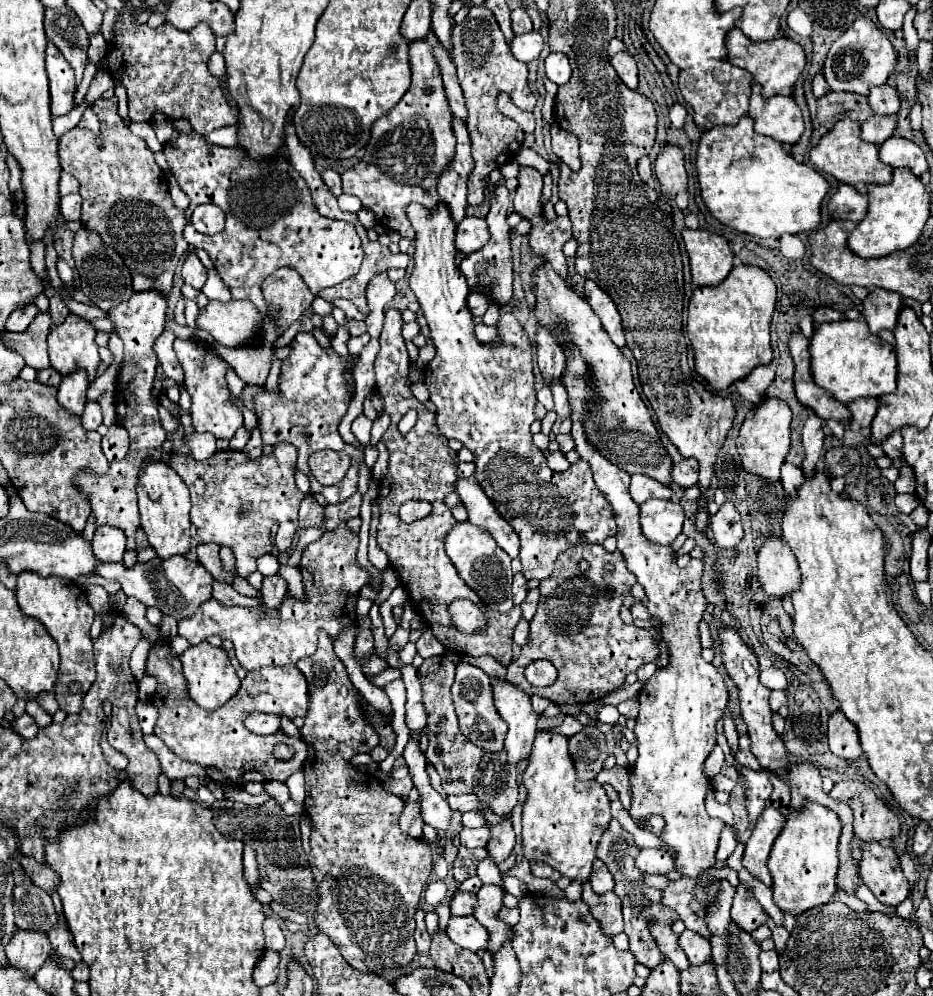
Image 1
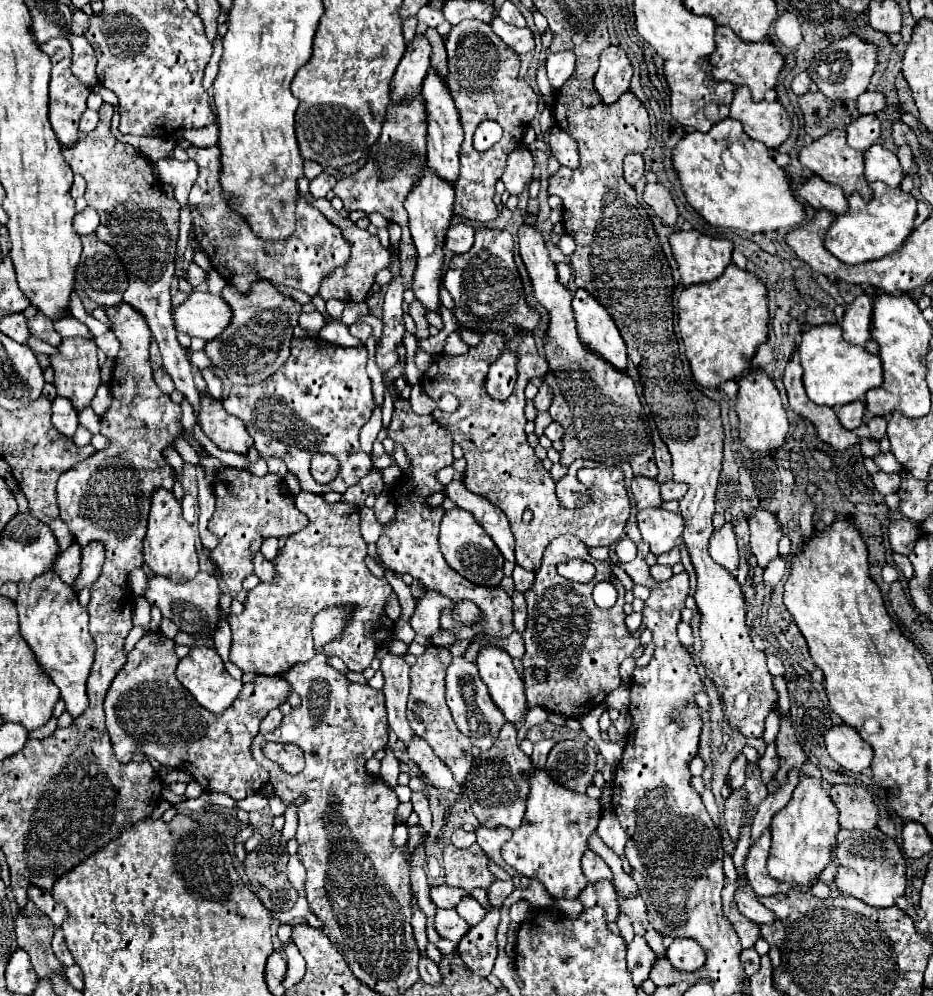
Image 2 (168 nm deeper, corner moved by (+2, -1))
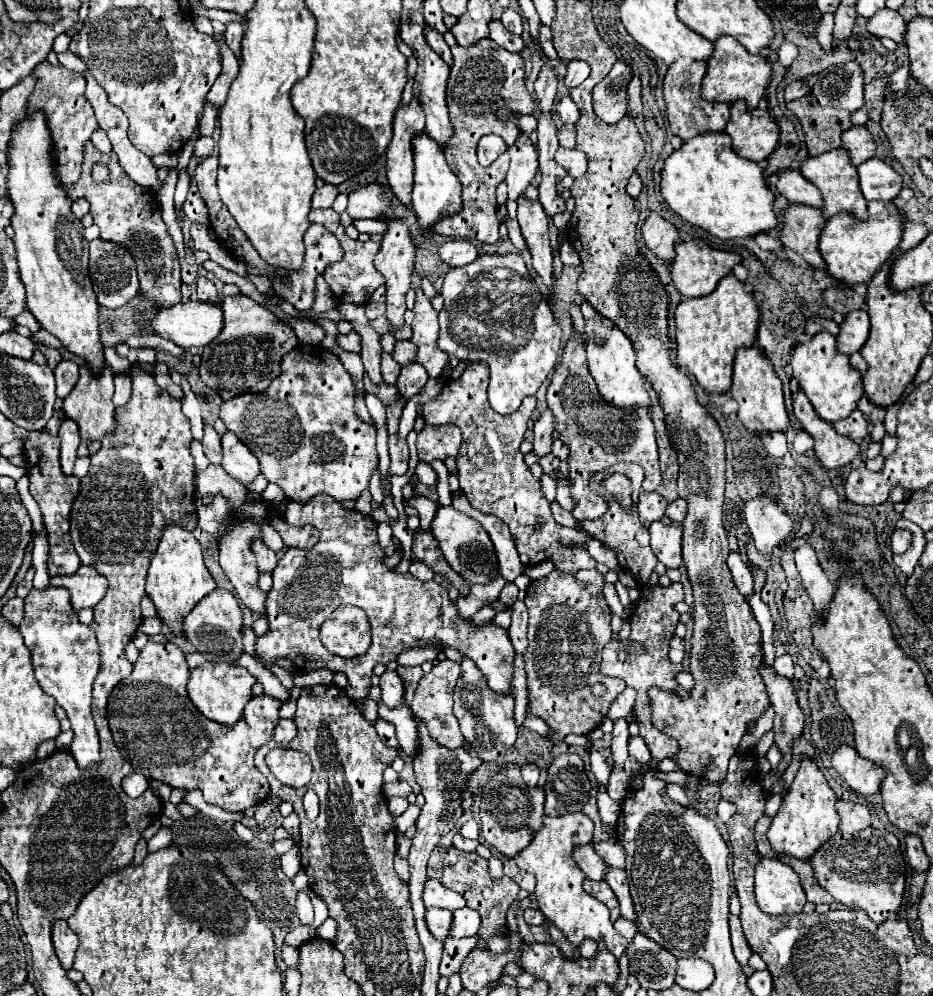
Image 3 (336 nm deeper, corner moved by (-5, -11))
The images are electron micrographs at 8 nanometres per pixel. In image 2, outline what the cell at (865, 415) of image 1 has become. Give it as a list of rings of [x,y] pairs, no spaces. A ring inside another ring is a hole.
[[[856,400],[856,402],[850,402],[850,404],[842,406],[842,408],[838,408],[836,410],[836,416],[838,416],[840,424],[846,430],[854,430],[854,428],[858,428],[864,422],[864,412],[866,412],[864,402],[858,402]]]

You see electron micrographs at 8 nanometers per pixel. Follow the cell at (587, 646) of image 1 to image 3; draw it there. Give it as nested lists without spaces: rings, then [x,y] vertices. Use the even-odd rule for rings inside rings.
[[[579,570],[573,574],[551,572],[545,578],[539,578],[529,584],[525,604],[529,608],[529,648],[523,654],[525,670],[527,670],[527,688],[531,714],[543,718],[553,730],[553,740],[561,742],[567,734],[589,734],[593,728],[601,724],[607,716],[613,700],[625,690],[625,680],[607,678],[599,674],[601,664],[601,648],[611,640],[611,610],[603,596],[605,576],[599,570]],[[595,684],[605,684],[603,696],[593,696],[591,688]]]

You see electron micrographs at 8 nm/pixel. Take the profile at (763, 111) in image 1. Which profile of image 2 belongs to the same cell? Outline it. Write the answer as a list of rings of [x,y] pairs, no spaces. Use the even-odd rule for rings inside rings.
[[[746,86],[736,88],[730,104],[730,118],[742,122],[748,138],[768,148],[778,148],[790,136],[792,120],[780,102],[752,102]]]

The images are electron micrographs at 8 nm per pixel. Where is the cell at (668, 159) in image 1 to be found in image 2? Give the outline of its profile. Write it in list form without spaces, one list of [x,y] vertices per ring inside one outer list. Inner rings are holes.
[[[648,182],[644,188],[644,202],[654,210],[656,218],[660,218],[660,222],[664,226],[668,226],[668,228],[676,226],[678,210],[676,210],[676,204],[672,200],[672,194],[662,184]]]

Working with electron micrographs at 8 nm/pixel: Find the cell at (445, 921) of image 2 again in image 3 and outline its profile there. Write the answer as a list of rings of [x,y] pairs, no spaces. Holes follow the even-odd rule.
[[[429,908],[425,914],[427,928],[437,940],[447,940],[449,938],[449,926],[453,924],[453,912],[443,910],[443,908]]]

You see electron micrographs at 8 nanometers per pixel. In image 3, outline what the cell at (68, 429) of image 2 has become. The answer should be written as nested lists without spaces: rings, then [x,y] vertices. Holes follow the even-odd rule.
[[[65,418],[61,428],[59,428],[59,440],[61,440],[61,468],[69,476],[73,472],[73,464],[77,458],[77,448],[79,448],[79,432],[77,424],[73,420]]]

